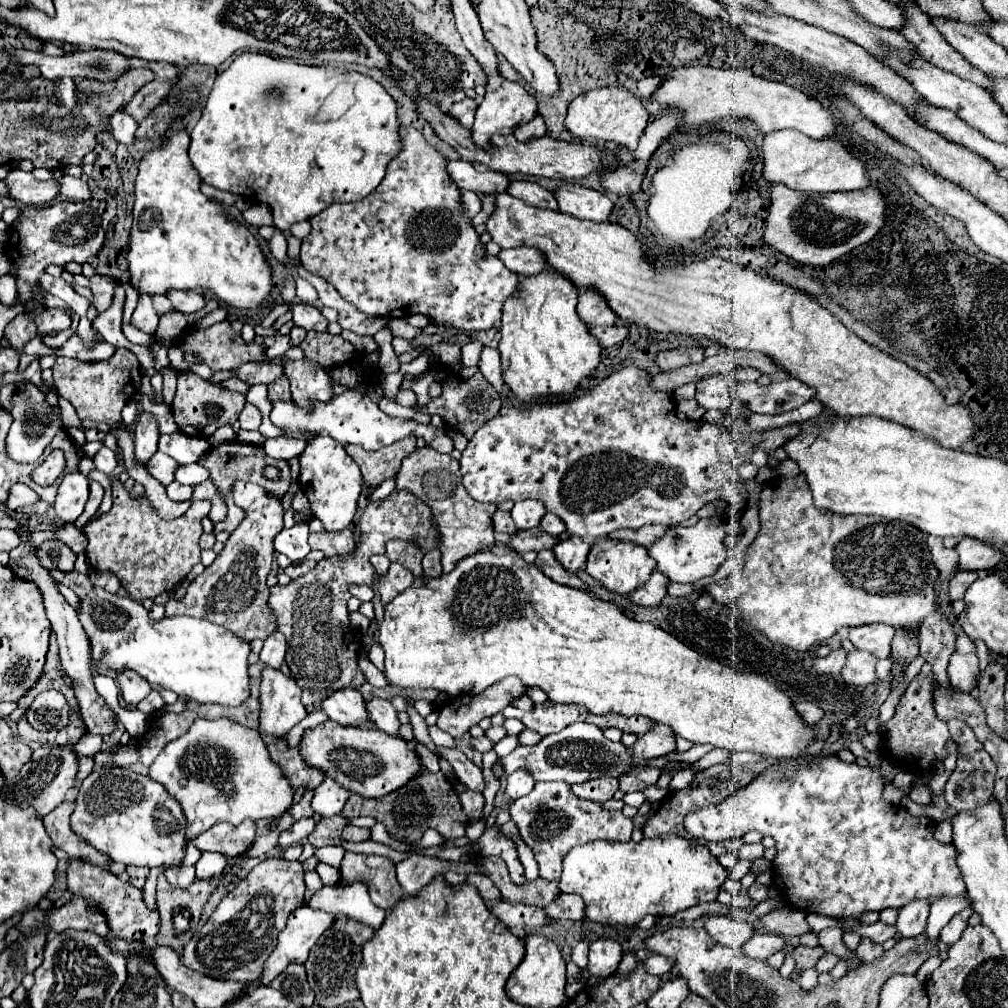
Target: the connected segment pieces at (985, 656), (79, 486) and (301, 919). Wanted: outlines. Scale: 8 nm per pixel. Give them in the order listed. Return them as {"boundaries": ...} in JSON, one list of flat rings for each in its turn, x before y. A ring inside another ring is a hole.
{"boundaries":[[[976,640,974,641,975,646,977,648,977,656,979,658,979,668,980,673,977,675,977,677,981,677,981,673,987,669,987,665,991,663,991,653,987,651,986,645,983,643,983,641]],[[69,473,61,479,53,509,63,523,73,523,87,503,89,481,83,473]],[[303,905,289,915,287,927,279,935,277,947,267,959,261,983,269,985,289,963,305,963,319,937,335,923,335,915]]]}

